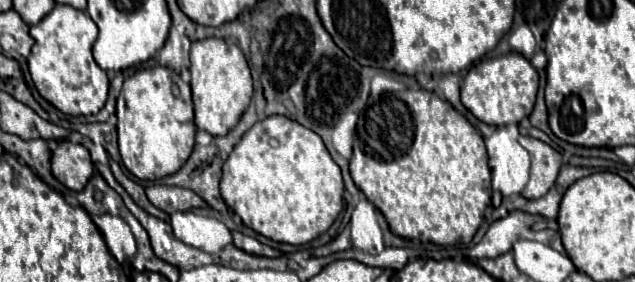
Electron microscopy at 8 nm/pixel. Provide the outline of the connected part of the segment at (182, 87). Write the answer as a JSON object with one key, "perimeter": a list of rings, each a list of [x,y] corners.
{"perimeter":[[[168,67],[142,68],[124,81],[116,101],[117,141],[124,167],[144,181],[176,173],[194,147],[194,109],[190,85]]]}

